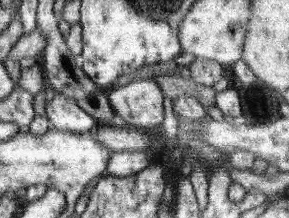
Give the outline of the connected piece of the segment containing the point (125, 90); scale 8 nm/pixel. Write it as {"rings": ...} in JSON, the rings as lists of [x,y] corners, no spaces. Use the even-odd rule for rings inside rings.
{"rings":[[[154,79],[133,80],[124,86],[117,85],[108,93],[108,99],[115,113],[131,127],[139,129],[162,127],[162,121],[164,121],[163,90]]]}

